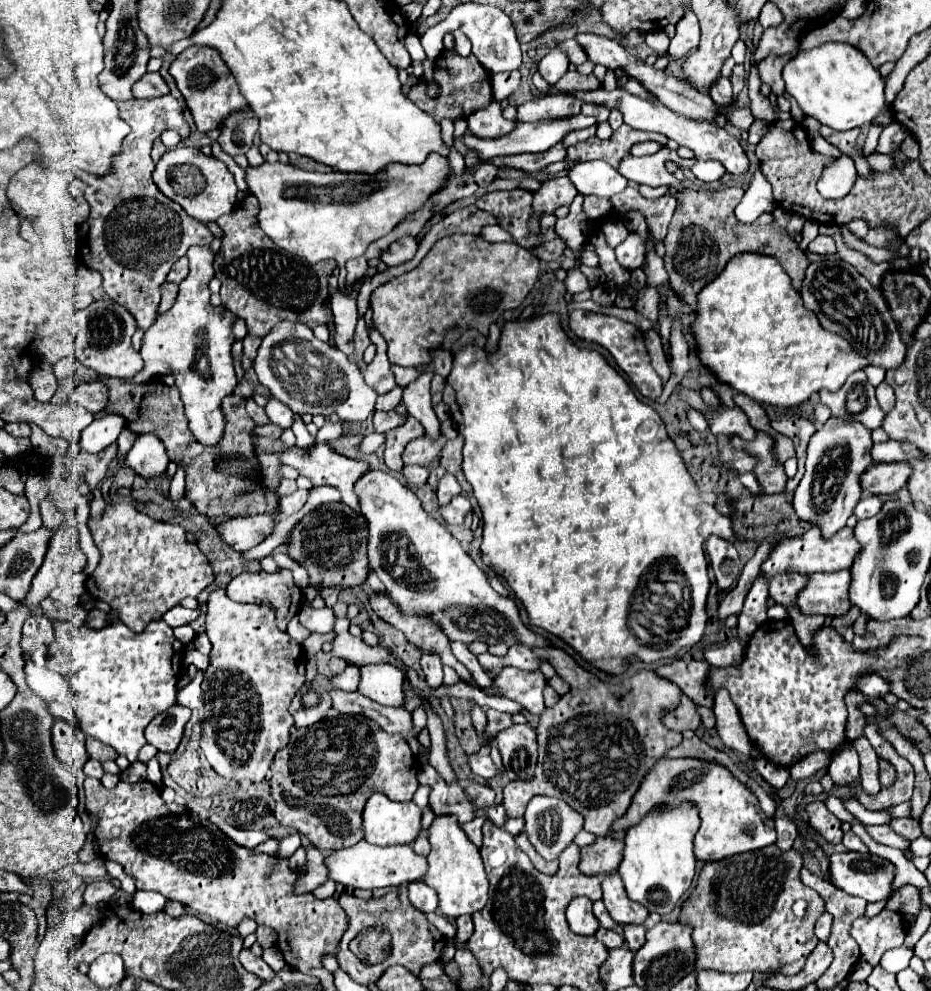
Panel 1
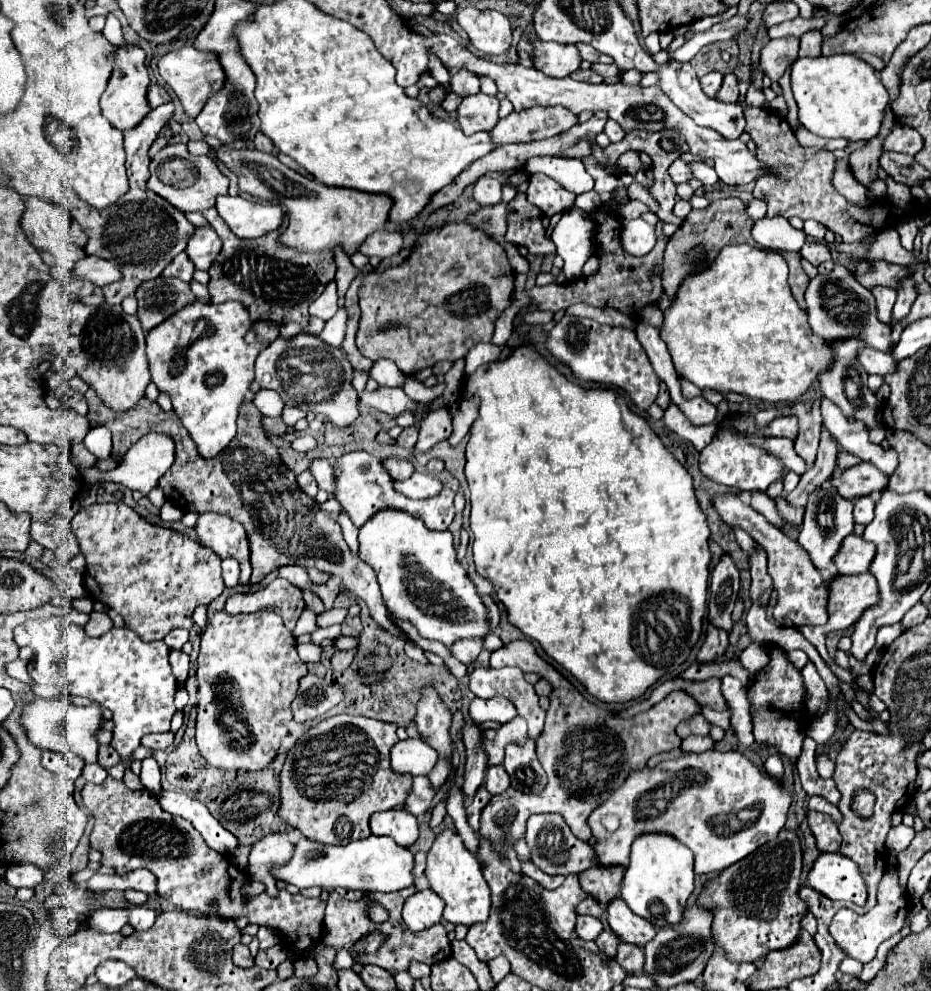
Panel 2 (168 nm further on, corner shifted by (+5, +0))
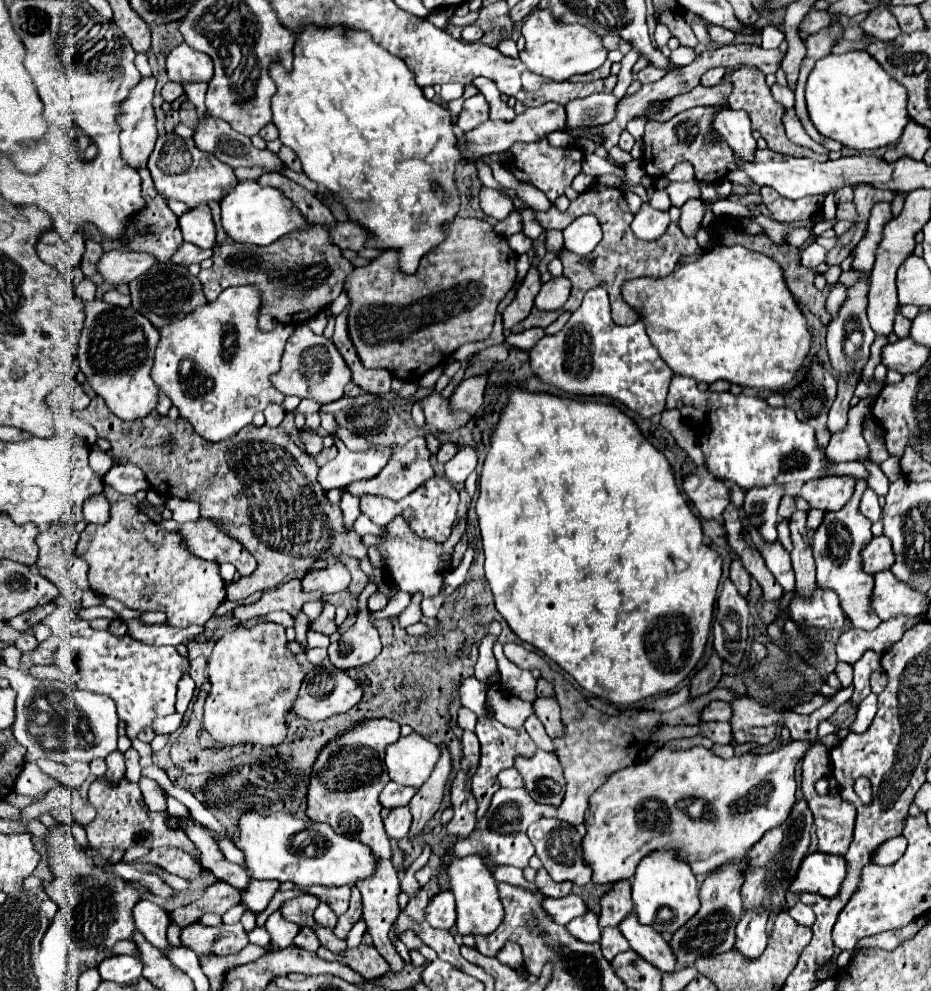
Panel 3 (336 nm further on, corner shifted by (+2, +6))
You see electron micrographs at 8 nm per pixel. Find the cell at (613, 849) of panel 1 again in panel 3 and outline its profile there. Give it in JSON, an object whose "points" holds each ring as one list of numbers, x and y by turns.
{"points":[[621,882,613,884,613,890,607,892,601,900,601,916,599,916,599,926,617,926,625,920,625,916,633,914,633,902,631,902,631,884]]}

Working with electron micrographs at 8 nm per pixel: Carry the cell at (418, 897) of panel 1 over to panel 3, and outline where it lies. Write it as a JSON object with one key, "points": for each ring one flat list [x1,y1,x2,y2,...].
{"points":[[439,892,427,908,427,920,429,924,433,924,435,928,445,928,451,930,455,926,455,898,451,892]]}

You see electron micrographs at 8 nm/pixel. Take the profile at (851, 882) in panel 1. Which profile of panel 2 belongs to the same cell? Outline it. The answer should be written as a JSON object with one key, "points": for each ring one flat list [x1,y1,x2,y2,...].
{"points":[[826,852,816,858,808,874,808,886,834,900,854,902,858,906,866,902,866,882,860,866,840,852]]}

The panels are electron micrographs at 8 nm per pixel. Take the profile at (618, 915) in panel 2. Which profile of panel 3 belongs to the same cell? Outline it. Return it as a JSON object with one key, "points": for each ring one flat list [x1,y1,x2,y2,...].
{"points":[[635,914,627,916,621,922,619,930,627,938,631,950,637,952,643,960,647,960,649,964,653,964,655,968,659,968,661,972,667,972,667,974,677,970,677,958,675,958,669,942,665,942,659,932,653,932,653,928,637,924]]}

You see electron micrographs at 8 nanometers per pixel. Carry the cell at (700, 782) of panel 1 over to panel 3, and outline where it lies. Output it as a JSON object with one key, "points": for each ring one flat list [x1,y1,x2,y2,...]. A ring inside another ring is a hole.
{"points":[[817,736,811,742,791,740,771,754,745,754,733,756,731,760,723,760,703,746,689,750,669,750,663,746,649,760,615,772,601,788,593,792,585,812,587,834,583,836,581,848,585,866,593,870,593,884,605,886,619,880,631,880,643,856,659,850,675,850,679,860,691,866,693,874,709,874,721,864,747,854,767,830,775,828,789,816,795,804,797,788,793,778,795,766,815,744,825,744,825,738],[697,800,701,806,699,814,689,814,687,808,691,808]]}

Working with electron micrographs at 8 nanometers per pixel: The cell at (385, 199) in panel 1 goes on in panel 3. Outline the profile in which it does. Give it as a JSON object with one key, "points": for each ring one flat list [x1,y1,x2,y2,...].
{"points":[[209,112,203,114,203,122,197,122,193,140,199,150,215,154,215,158,229,164,231,168,261,166,269,172,275,172,275,168,283,166,281,160,273,156,273,152,253,148,251,138,233,132,225,120,213,118]]}

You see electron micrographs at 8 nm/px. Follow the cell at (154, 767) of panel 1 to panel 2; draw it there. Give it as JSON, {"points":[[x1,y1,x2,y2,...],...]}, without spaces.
{"points":[[74,628,66,640,64,654,58,662,62,674,62,694,84,696,112,712,112,748,120,758,130,760,130,768,139,775,141,761,132,760,132,752,140,746,140,738,150,732,170,730,170,718,176,710,174,692,176,678,168,664,170,648,164,640,144,642,130,628,112,628,98,638,90,638,82,628]]}

